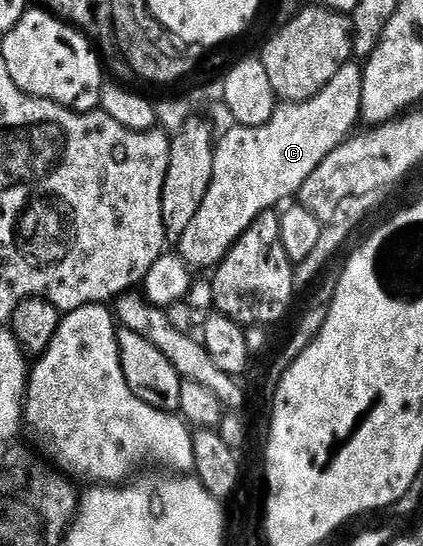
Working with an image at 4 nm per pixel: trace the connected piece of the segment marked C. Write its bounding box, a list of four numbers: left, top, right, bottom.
[179,62,363,270]

